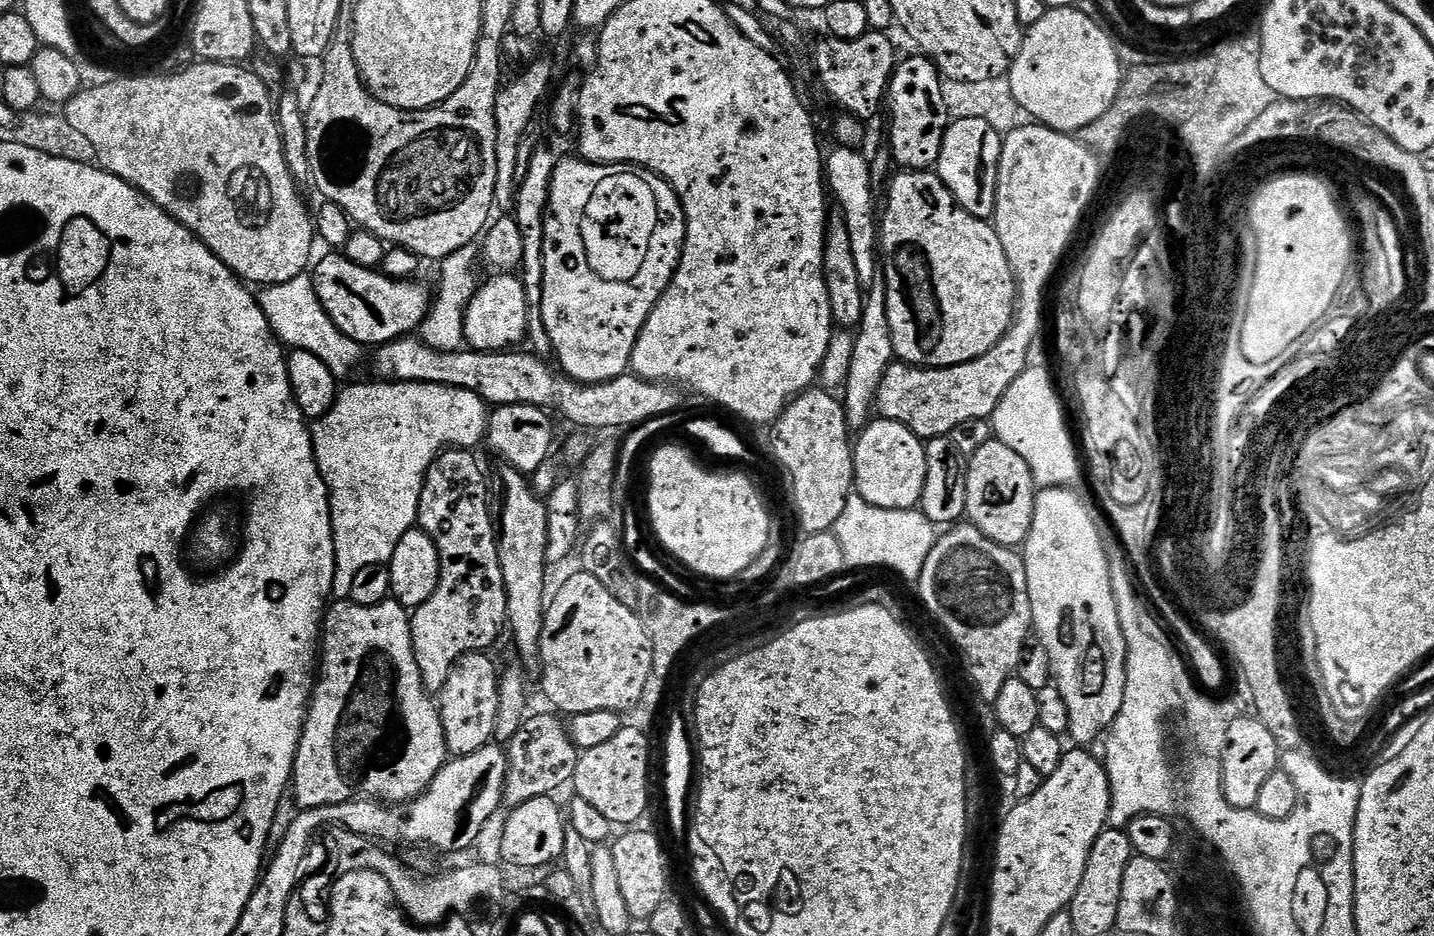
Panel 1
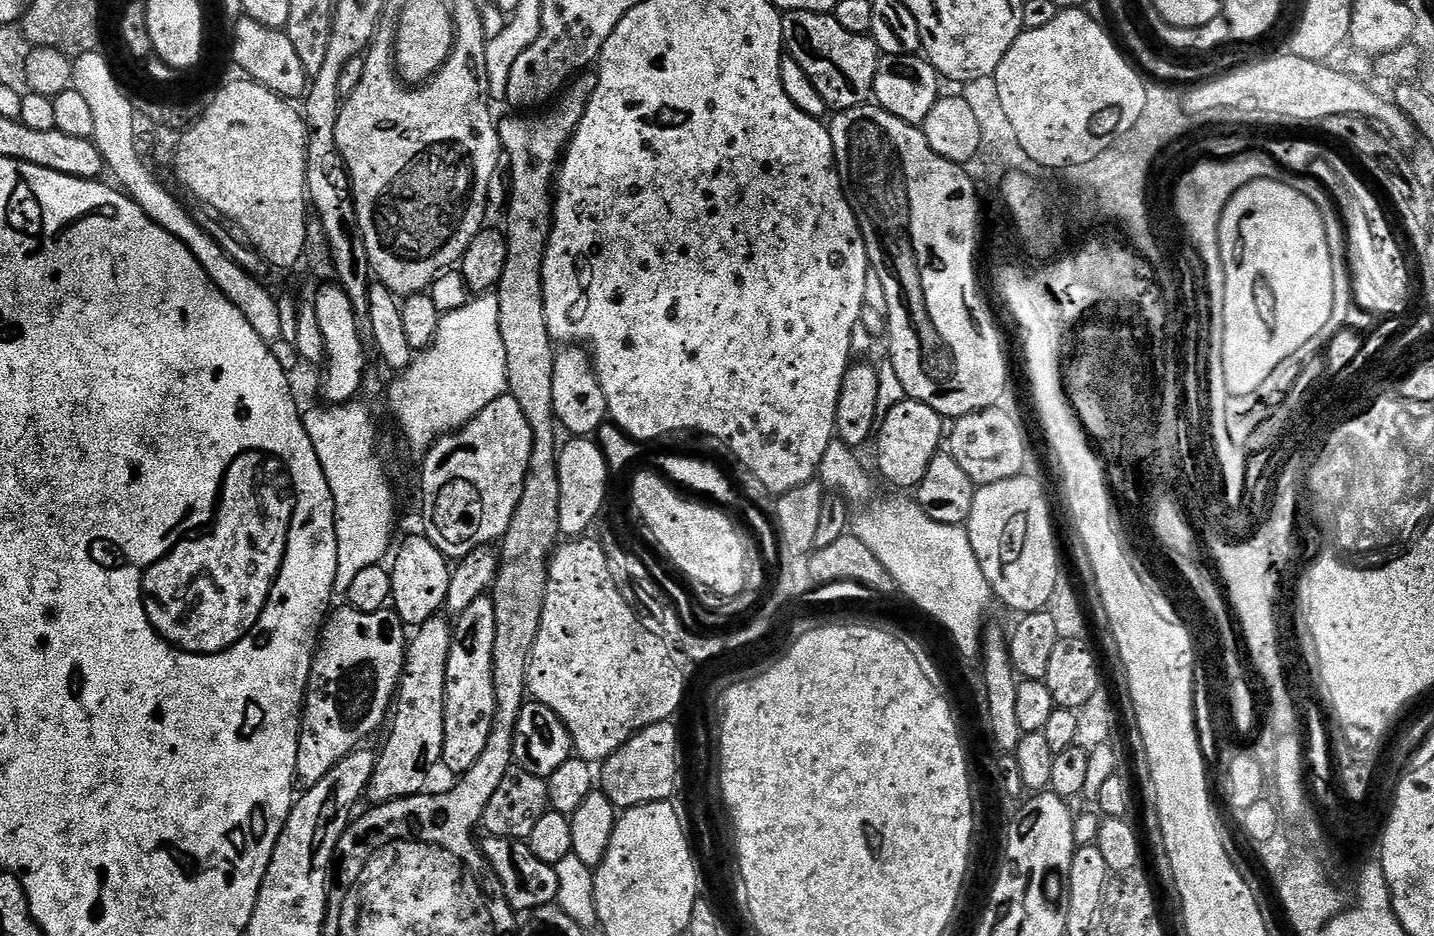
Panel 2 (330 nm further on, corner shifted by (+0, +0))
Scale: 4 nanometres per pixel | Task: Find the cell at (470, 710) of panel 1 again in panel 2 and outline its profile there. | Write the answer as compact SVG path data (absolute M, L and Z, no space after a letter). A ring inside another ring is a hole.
M487 595L478 598L455 621L452 630L450 658L446 662L446 706L444 707L444 737L442 764L459 778L482 758L490 730L494 726L496 698L494 696L494 646L496 614Z

